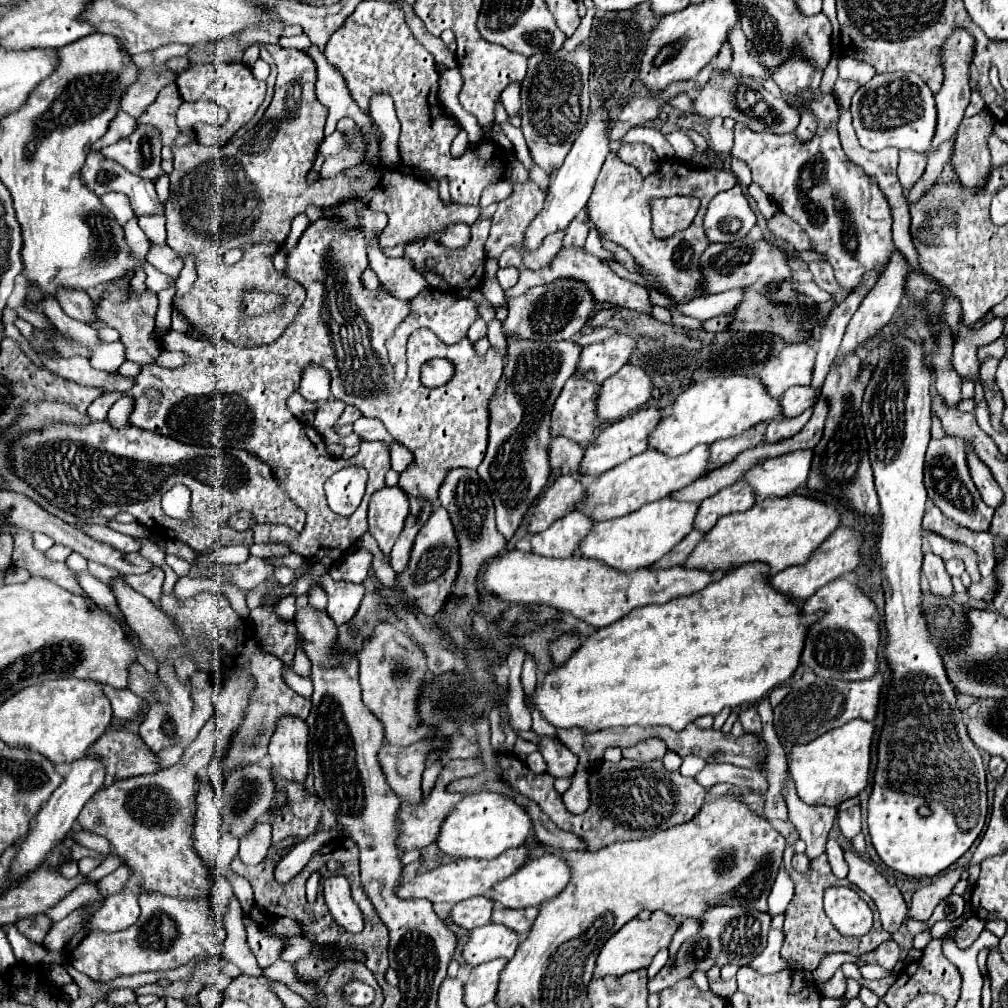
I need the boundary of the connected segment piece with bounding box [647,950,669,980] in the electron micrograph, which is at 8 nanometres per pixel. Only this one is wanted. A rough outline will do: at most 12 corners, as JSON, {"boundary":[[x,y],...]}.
{"boundary":[[661,950],[647,968],[649,980],[665,966],[669,954]]}

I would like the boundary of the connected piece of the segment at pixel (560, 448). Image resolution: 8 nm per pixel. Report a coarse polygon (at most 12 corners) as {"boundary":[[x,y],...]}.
{"boundary":[[563,436],[551,440],[551,468],[583,478],[583,448]]}

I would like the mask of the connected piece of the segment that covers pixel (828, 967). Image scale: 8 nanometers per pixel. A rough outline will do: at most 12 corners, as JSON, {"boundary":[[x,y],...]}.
{"boundary":[[847,952],[823,956],[819,968],[813,970],[817,982],[833,976],[843,962],[853,962]]}

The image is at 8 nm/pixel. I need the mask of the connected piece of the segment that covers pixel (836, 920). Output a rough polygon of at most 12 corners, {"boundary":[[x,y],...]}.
{"boundary":[[853,888],[825,890],[825,914],[843,936],[865,936],[873,912]]}

